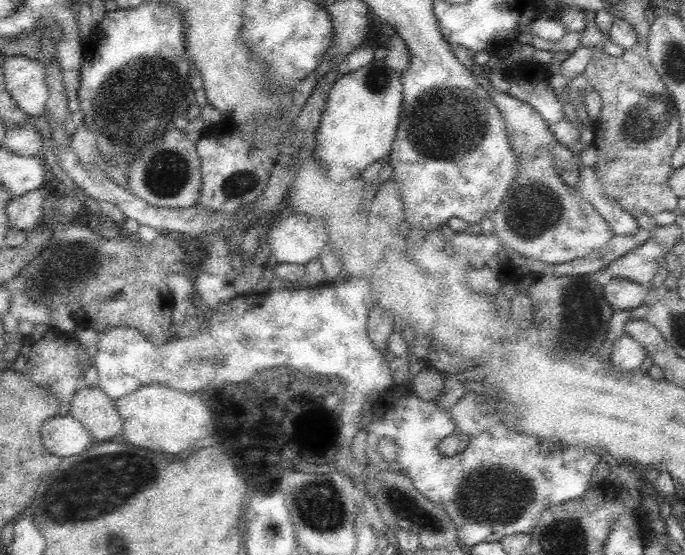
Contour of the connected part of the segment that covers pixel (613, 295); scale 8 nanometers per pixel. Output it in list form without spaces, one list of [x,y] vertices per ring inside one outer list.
[[[614,277],[603,287],[605,300],[610,302],[612,308],[626,310],[628,308],[638,308],[645,304],[650,287],[641,285],[634,280]]]

